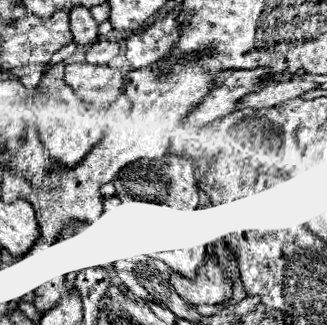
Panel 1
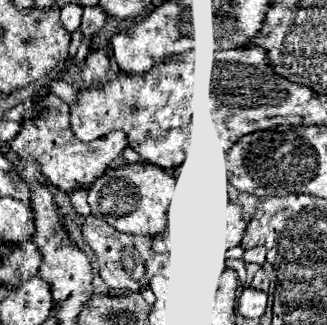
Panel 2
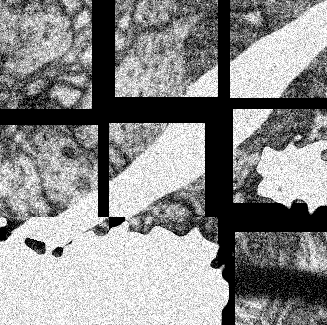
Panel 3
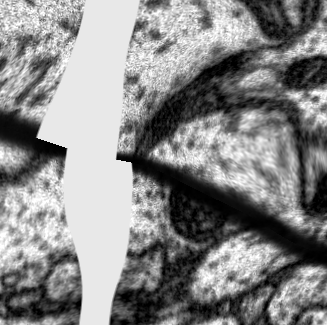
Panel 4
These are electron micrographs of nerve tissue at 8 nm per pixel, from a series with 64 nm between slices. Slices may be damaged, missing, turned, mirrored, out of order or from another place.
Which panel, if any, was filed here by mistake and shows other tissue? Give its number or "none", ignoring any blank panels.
4

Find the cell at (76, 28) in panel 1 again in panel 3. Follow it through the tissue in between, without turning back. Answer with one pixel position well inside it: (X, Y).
(72, 5)

